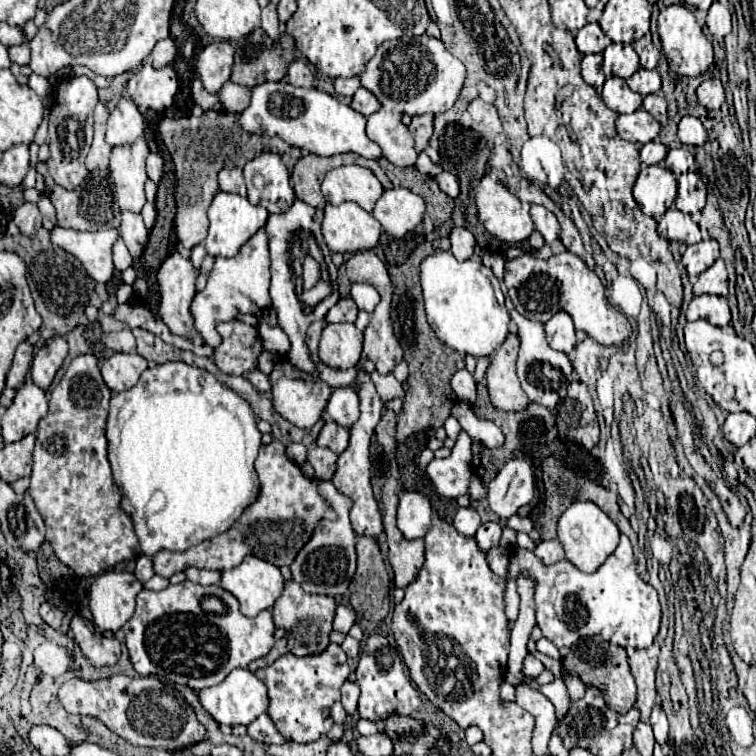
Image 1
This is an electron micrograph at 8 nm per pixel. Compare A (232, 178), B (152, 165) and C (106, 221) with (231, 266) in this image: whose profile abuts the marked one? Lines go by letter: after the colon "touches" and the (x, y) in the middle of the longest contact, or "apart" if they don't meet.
A: apart
B: apart
C: apart

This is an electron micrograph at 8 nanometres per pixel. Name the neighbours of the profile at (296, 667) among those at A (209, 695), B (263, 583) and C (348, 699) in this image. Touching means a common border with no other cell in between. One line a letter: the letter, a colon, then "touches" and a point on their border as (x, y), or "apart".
A: touches (266, 690)
B: apart
C: touches (340, 689)

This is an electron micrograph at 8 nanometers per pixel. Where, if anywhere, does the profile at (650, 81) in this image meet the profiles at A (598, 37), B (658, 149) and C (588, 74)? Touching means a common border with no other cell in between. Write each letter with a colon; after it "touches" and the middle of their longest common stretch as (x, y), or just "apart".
A: apart
B: apart
C: apart

